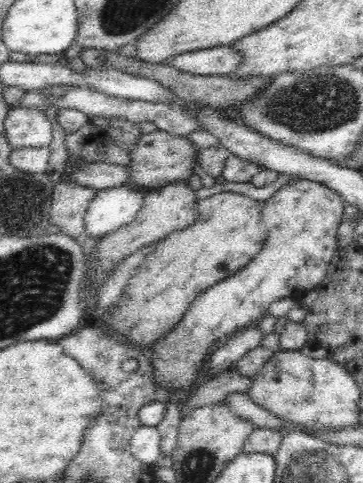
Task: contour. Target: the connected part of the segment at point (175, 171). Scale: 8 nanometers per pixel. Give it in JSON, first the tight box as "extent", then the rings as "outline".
{"extent":[128,130,200,187],"outline":[[[161,130],[144,133],[134,148],[128,153],[130,163],[128,183],[139,187],[163,187],[175,180],[187,180],[194,173],[195,159],[200,157],[200,149],[187,139],[187,136],[175,136]]]}

